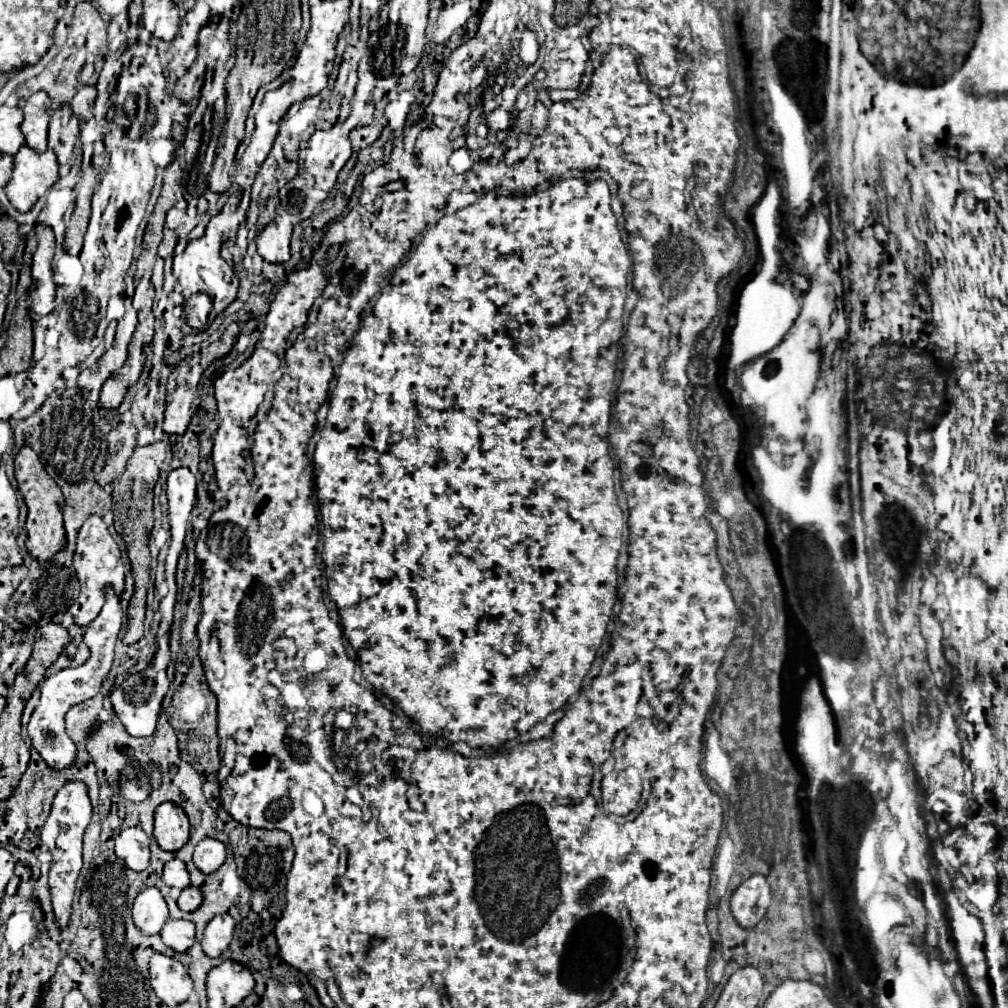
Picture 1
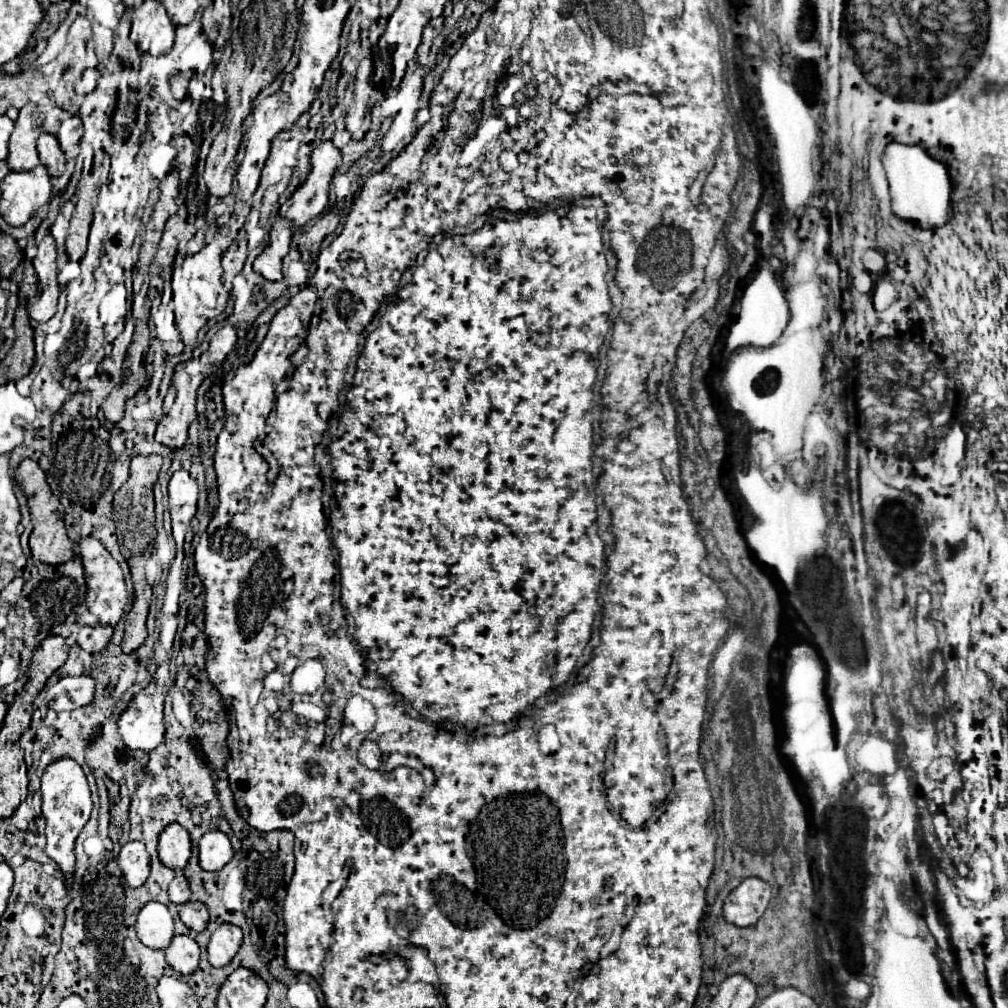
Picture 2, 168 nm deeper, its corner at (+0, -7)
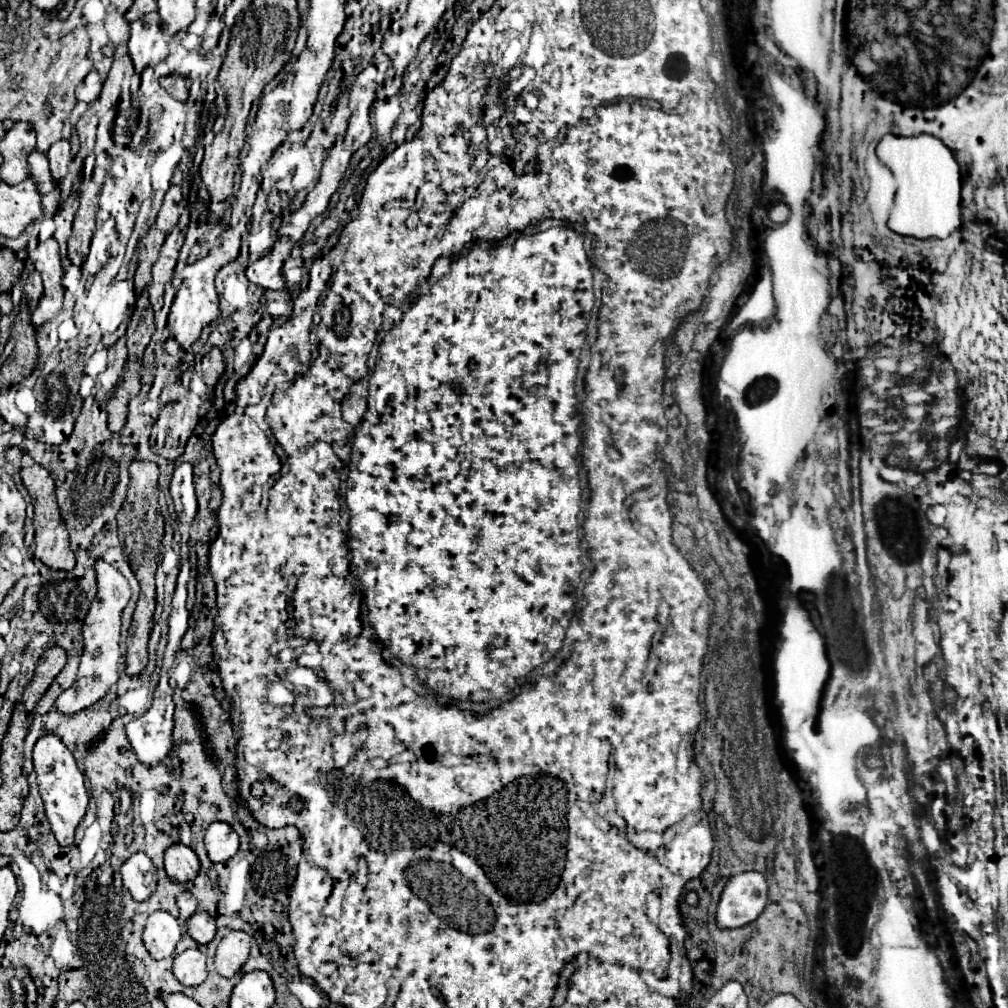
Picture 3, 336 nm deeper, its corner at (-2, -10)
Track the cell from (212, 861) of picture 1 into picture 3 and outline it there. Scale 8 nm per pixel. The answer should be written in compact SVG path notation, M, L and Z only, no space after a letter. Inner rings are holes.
M216 821L206 829L204 845L212 863L224 863L238 853L238 835L228 823Z

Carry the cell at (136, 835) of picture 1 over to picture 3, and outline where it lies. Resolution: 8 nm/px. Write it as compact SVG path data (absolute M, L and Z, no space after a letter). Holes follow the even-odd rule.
M134 853L128 857L120 869L124 887L132 893L136 901L148 899L148 895L156 889L156 867L152 865L150 857L146 853Z

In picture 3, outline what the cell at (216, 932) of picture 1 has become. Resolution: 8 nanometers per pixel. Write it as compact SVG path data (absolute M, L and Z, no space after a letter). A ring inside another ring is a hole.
M244 931L228 933L216 949L214 957L216 971L222 977L232 977L234 973L240 971L240 967L248 959L248 953L250 953L250 935Z

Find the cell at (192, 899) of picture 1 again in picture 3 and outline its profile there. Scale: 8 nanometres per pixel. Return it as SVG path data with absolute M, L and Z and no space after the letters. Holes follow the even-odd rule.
M194 913L192 917L186 919L186 927L190 937L198 943L198 945L206 945L214 939L216 933L216 923L208 913Z

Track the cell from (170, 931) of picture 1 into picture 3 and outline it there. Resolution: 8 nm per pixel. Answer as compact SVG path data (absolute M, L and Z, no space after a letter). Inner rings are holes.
M186 949L174 957L172 971L182 985L196 987L206 979L206 957L200 949Z

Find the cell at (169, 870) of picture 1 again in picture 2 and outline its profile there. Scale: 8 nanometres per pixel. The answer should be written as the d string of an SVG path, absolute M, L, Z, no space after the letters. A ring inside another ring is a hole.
M178 872L168 888L168 896L174 904L186 904L190 900L190 886L188 886L188 880L182 872Z

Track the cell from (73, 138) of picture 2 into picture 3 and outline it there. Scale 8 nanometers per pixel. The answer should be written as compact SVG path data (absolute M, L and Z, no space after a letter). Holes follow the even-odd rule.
M60 139L56 141L50 151L46 153L48 155L48 161L50 161L50 171L54 175L56 181L60 181L66 173L68 173L68 165L72 161L72 155L70 155L70 141L68 139Z

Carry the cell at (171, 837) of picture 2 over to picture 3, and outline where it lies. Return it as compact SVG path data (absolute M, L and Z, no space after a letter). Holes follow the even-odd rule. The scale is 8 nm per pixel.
M174 843L166 849L166 873L174 883L188 883L198 875L200 861L196 853L180 843Z

